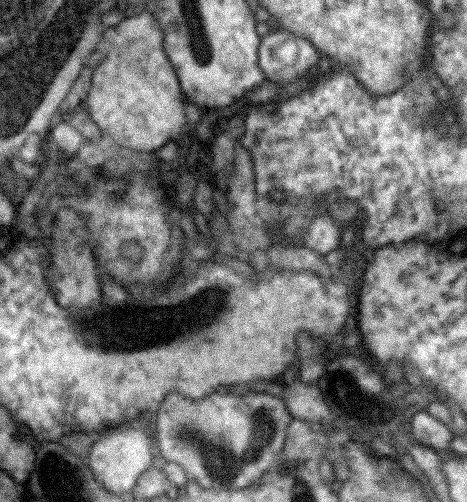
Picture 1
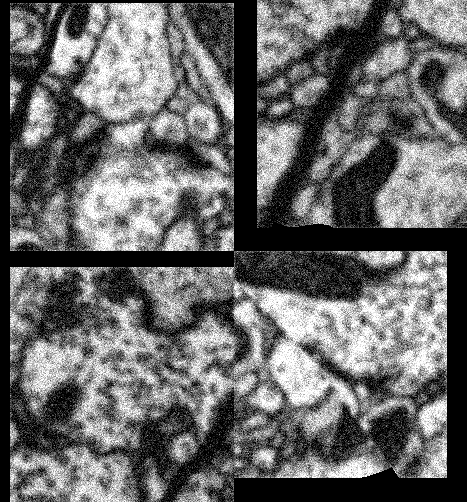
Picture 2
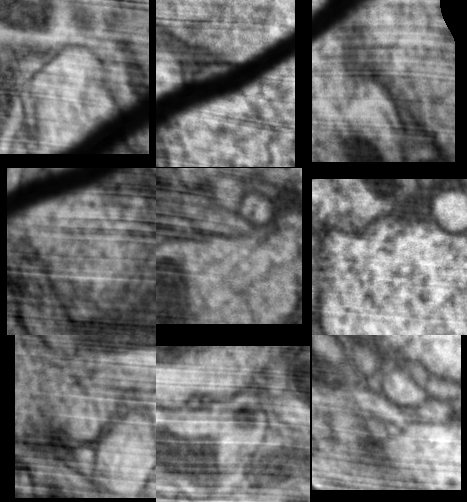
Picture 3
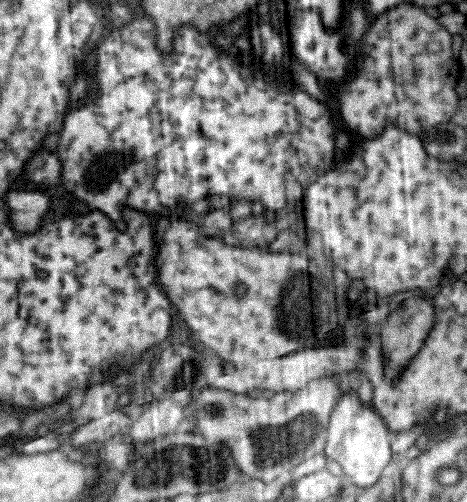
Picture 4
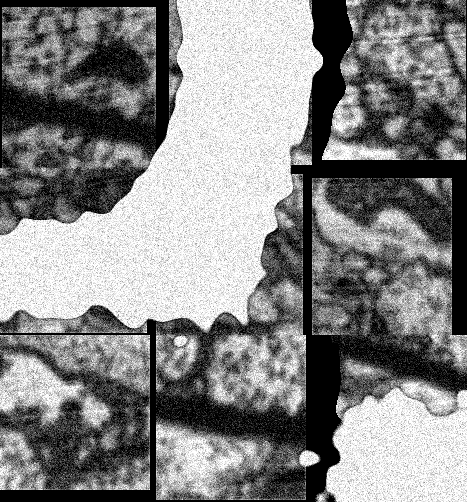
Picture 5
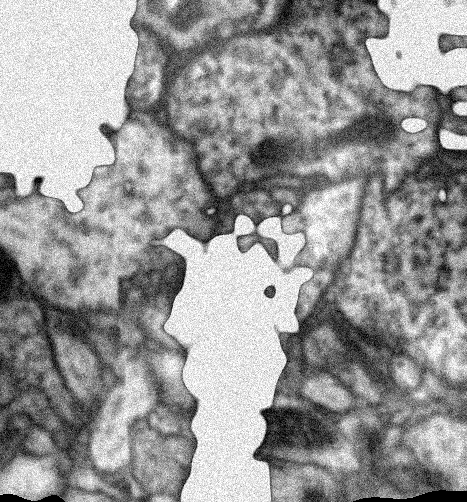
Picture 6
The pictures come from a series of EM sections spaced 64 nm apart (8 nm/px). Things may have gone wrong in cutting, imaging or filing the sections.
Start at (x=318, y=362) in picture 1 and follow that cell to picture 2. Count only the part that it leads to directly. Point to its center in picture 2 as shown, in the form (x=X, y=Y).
(x=391, y=26)

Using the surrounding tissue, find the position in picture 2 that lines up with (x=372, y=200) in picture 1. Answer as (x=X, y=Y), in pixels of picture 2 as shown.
(x=135, y=406)

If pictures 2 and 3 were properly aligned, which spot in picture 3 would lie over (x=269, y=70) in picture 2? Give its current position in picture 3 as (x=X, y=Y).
(x=443, y=366)

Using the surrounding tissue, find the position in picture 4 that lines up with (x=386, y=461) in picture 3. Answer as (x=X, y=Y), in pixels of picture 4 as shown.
(x=86, y=485)

